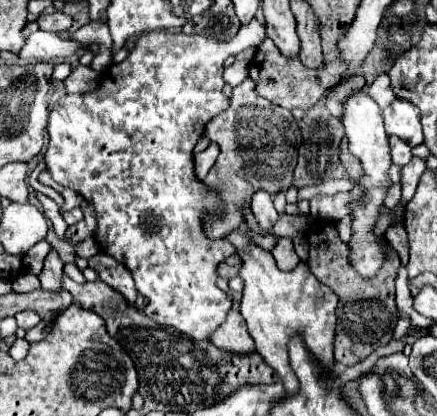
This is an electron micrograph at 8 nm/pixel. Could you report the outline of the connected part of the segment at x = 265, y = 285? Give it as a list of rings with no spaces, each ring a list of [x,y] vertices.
[[[245,225],[233,229],[227,233],[229,241],[235,241],[235,247],[239,249],[239,257],[243,259],[243,267],[239,271],[239,277],[245,281],[243,287],[243,299],[241,299],[241,315],[245,317],[249,325],[249,333],[255,341],[257,353],[263,357],[267,365],[271,365],[279,379],[283,381],[289,395],[295,395],[299,391],[299,381],[289,365],[287,359],[287,343],[293,335],[301,335],[303,343],[307,345],[307,351],[315,361],[319,361],[319,367],[325,371],[335,369],[333,359],[333,339],[335,339],[335,309],[337,309],[337,295],[321,285],[315,275],[307,269],[305,263],[299,263],[297,269],[291,273],[281,271],[275,265],[275,259],[269,251],[263,251],[255,245],[249,245],[245,237]]]

